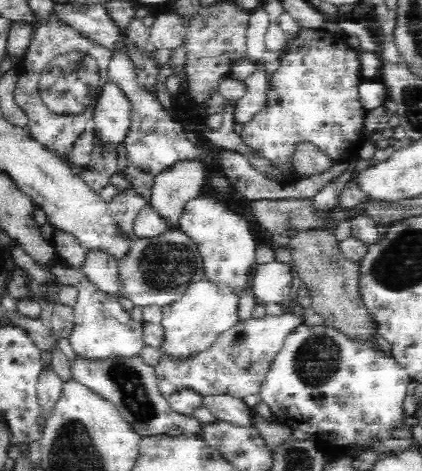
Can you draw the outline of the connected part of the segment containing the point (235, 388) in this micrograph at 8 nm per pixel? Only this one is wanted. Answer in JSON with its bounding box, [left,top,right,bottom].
[155,312,306,398]

